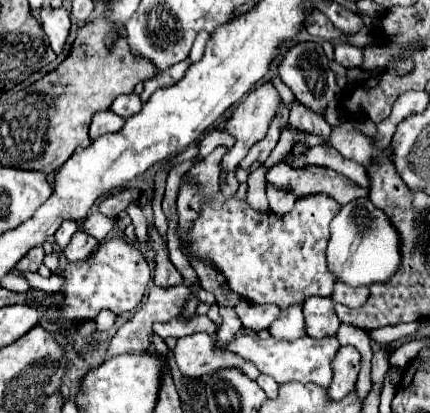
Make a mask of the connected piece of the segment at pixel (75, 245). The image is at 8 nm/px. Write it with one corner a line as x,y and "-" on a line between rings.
77,231
77,233
71,237
69,245
63,249
63,255
65,255
67,261
71,261
71,263
73,263
73,261
83,261
83,259
87,259
87,257
93,253
95,247
97,247
97,241
95,241
91,235

